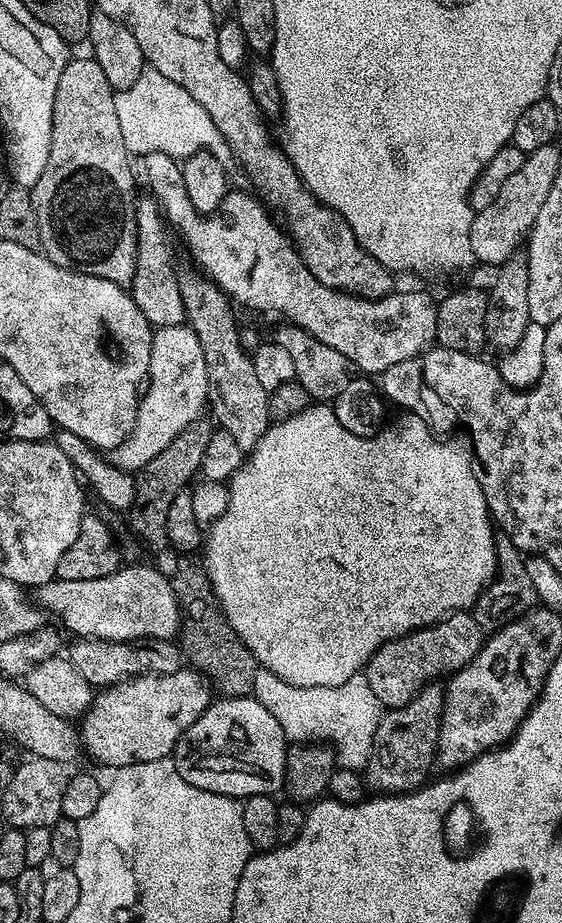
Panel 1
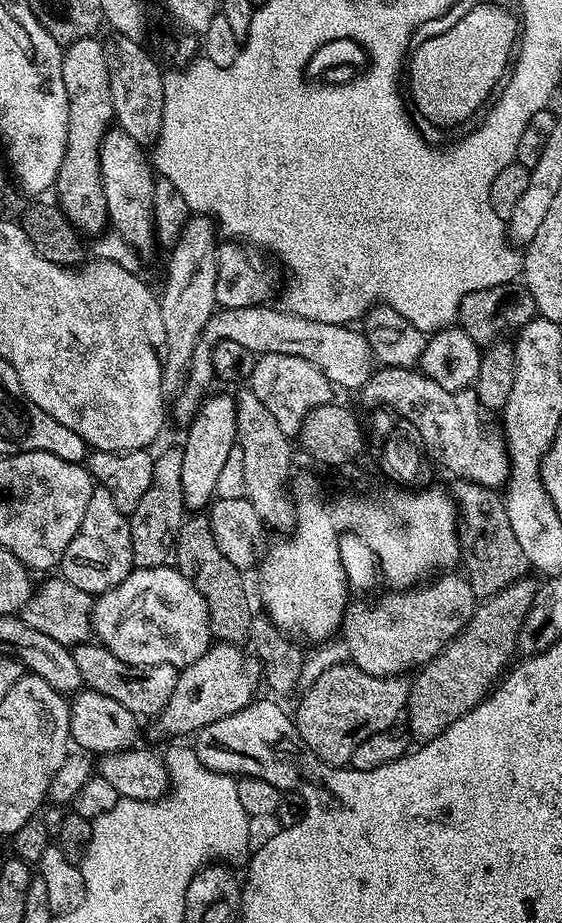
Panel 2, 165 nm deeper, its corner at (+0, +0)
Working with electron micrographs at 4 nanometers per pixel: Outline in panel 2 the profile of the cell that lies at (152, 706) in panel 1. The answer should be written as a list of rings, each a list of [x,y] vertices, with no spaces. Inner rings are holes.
[[[216,642],[192,665],[186,665],[179,669],[174,692],[170,694],[164,709],[158,713],[160,728],[166,735],[176,736],[172,738],[184,738],[187,732],[195,734],[208,726],[210,722],[218,722],[218,718],[226,718],[230,714],[236,714],[238,710],[242,710],[252,703],[257,695],[256,687],[261,687],[262,684],[262,669],[255,655],[248,650],[243,652],[242,649],[240,644]]]

